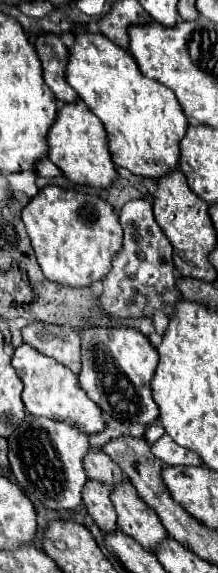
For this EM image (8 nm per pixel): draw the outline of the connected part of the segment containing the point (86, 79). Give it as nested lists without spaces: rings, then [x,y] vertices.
[[[78,26],[74,44],[68,48],[66,80],[104,124],[108,150],[116,166],[146,178],[160,178],[176,170],[180,158],[178,144],[186,134],[188,120],[174,92],[146,78],[128,50],[116,46],[100,32],[92,34],[88,28]]]

